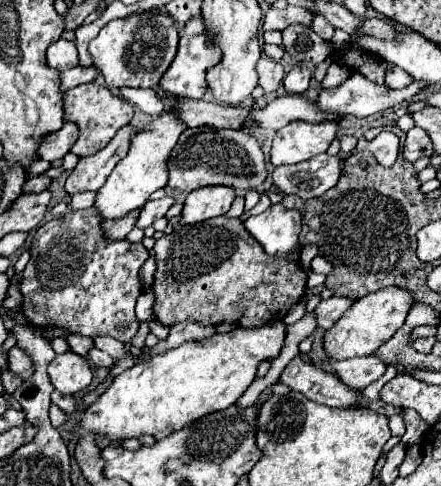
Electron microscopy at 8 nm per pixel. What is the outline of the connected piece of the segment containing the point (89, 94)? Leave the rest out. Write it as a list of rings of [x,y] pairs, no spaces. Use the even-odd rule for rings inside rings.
[[[95,82],[81,84],[81,86],[67,90],[63,112],[65,112],[65,120],[73,120],[79,126],[79,138],[71,148],[71,152],[79,158],[91,156],[97,150],[101,150],[113,138],[113,134],[121,126],[131,122],[131,118],[133,118],[133,106],[131,104],[127,104],[121,96],[115,96],[109,88],[99,86]]]

